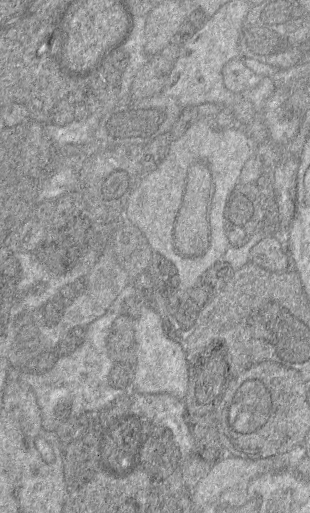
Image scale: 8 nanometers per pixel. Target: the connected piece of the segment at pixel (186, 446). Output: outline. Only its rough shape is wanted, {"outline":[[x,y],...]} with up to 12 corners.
{"outline":[[131,391],[142,422],[168,429],[182,462],[195,441],[184,400]]}

